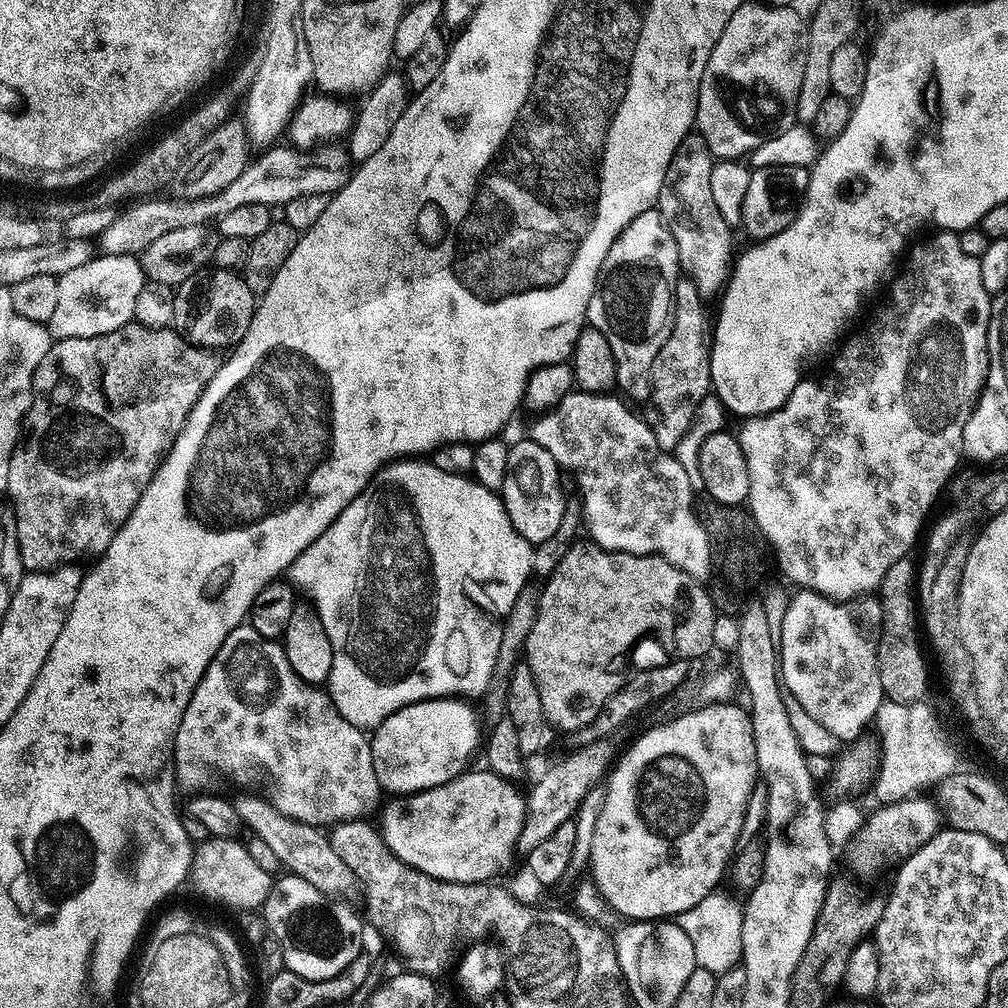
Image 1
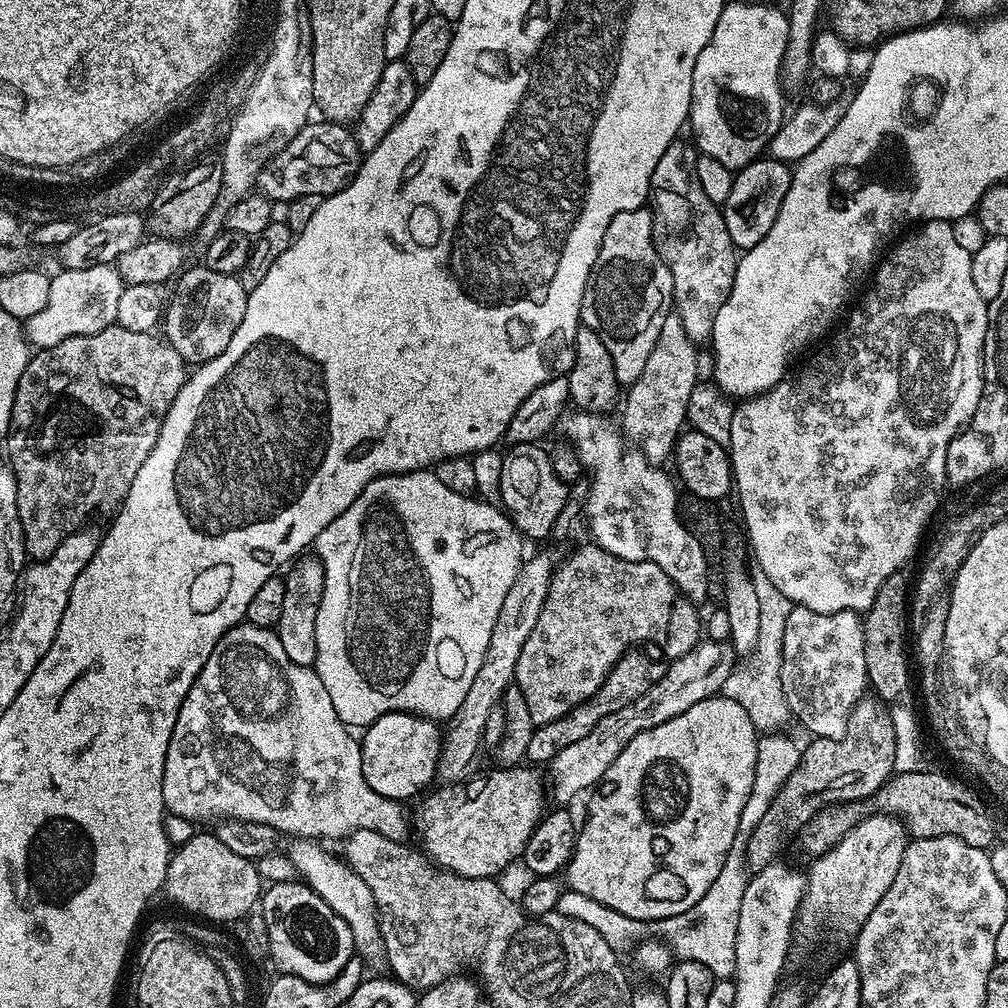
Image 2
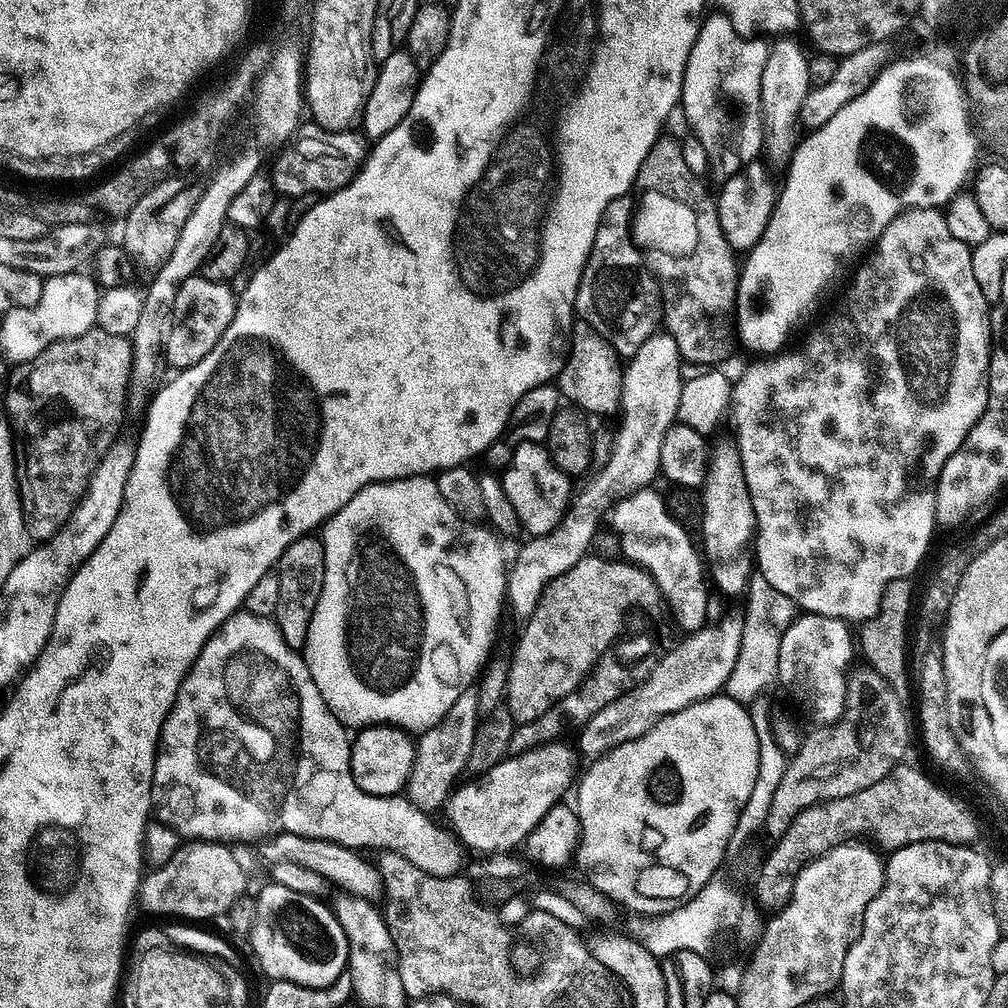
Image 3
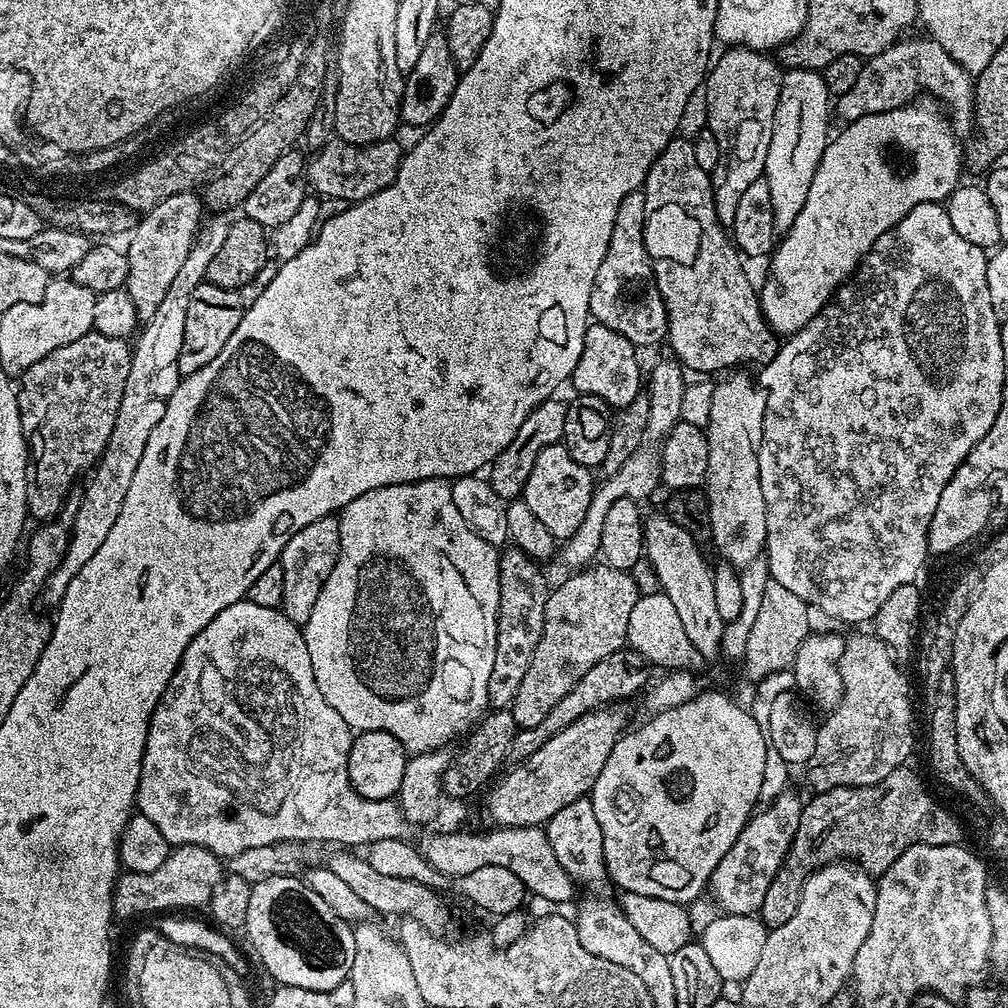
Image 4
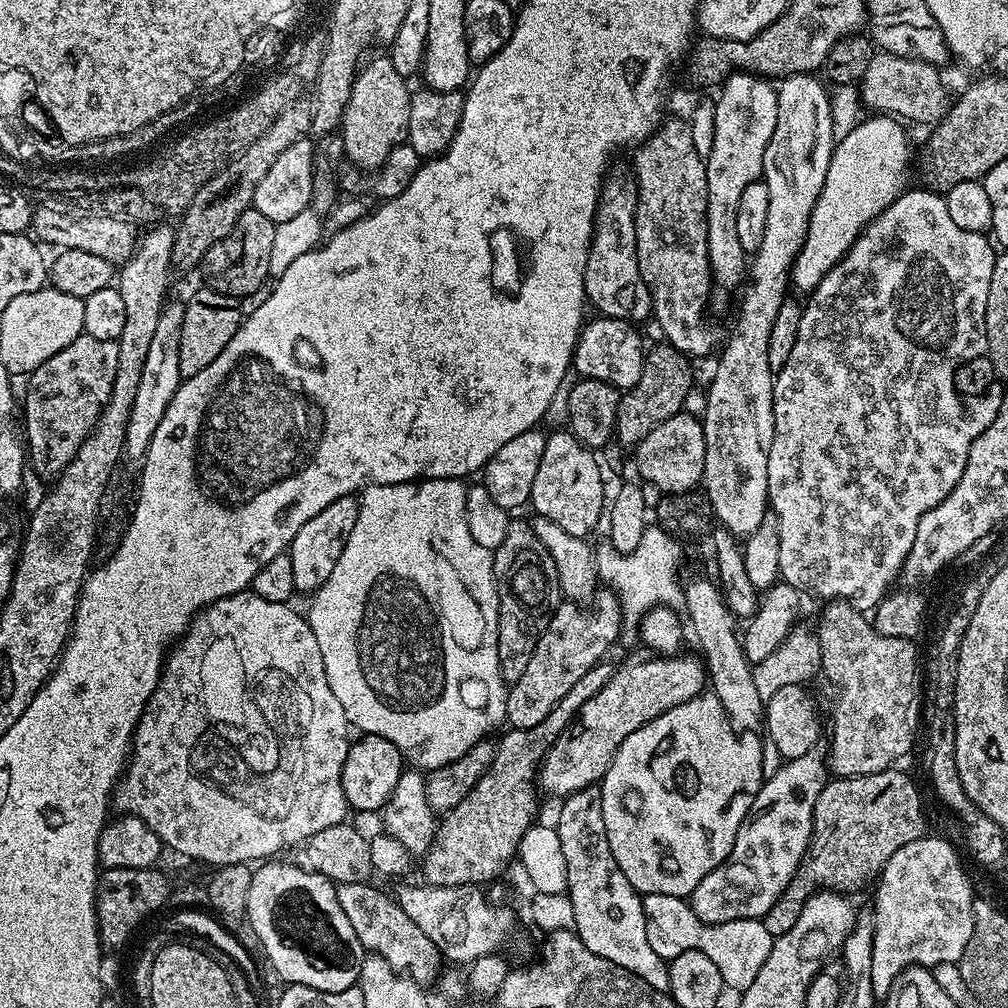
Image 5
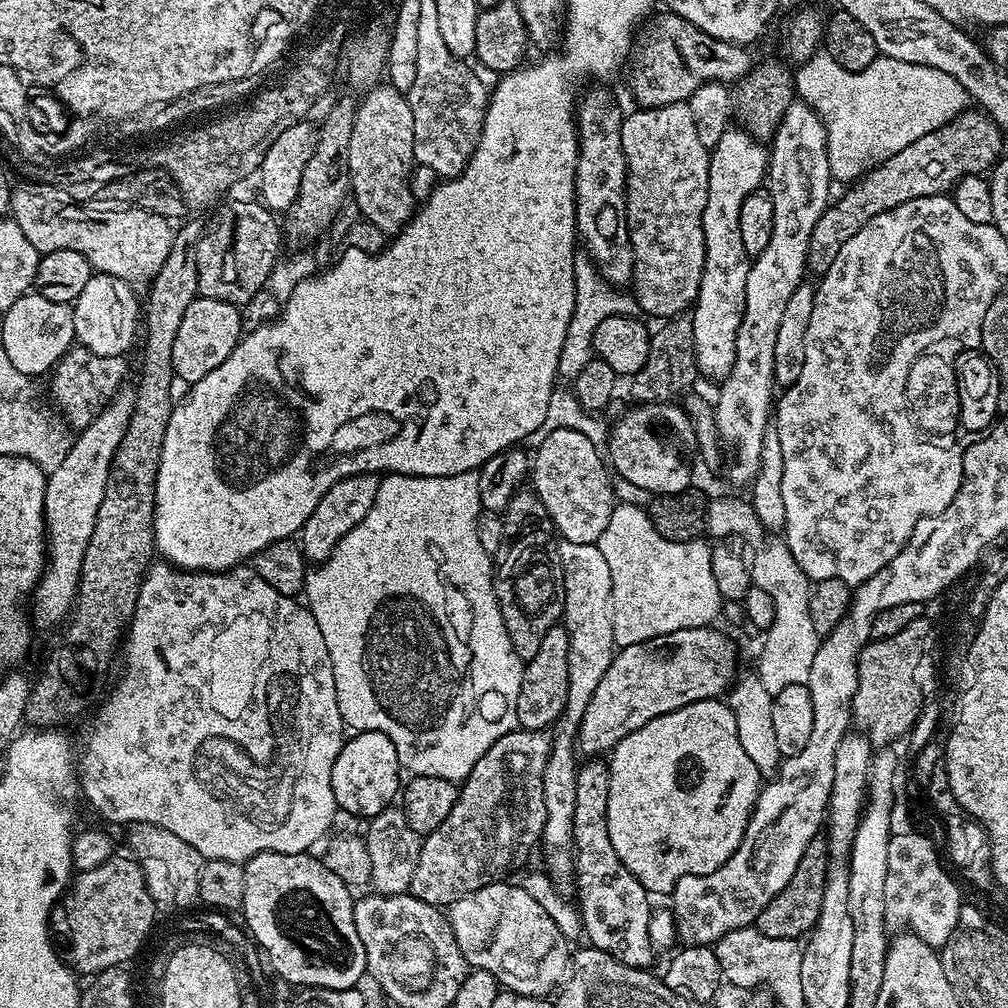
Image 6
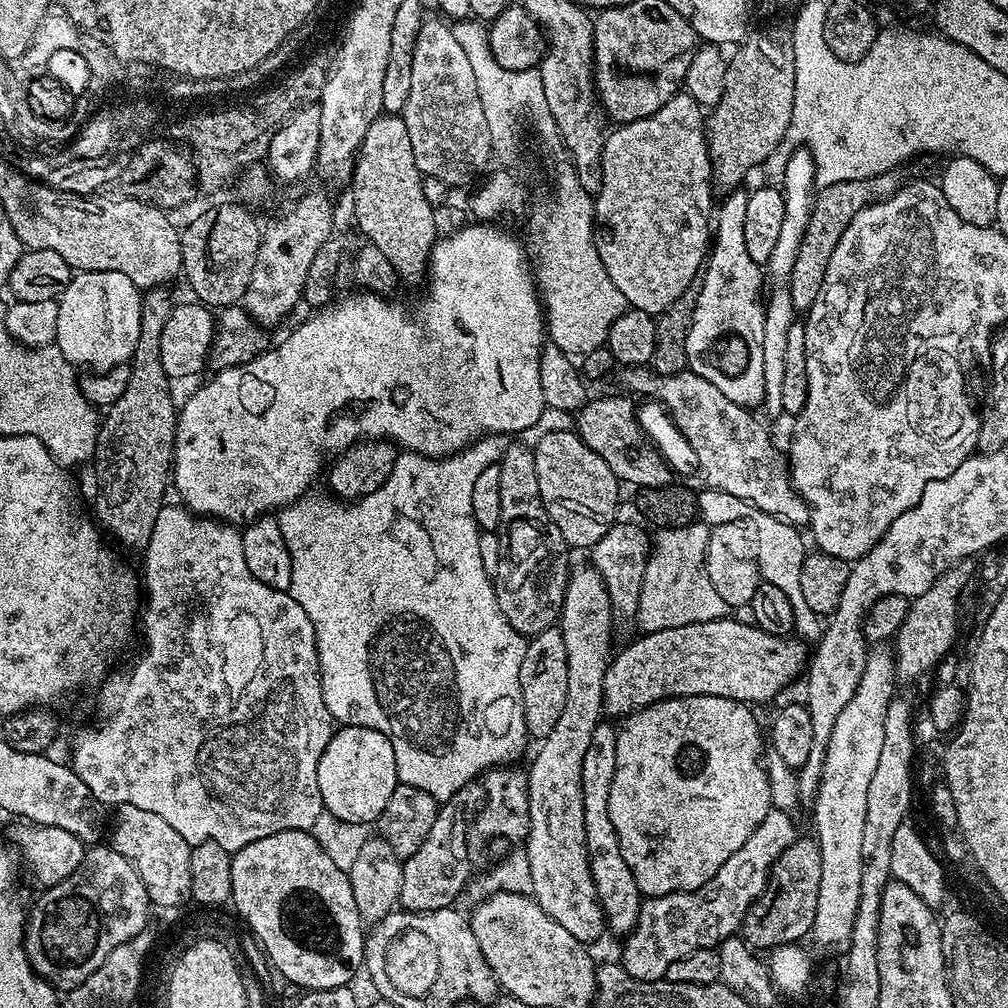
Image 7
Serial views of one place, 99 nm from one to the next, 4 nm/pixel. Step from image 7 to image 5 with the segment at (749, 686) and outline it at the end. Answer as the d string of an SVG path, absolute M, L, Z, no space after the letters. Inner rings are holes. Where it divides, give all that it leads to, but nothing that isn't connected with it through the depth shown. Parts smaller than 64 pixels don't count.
M653 655L653 660L636 660L633 664L624 664L613 671L610 682L578 710L578 714L558 734L558 738L548 748L548 753L540 761L538 769L538 788L541 793L549 792L552 796L563 798L574 794L583 788L599 785L604 779L610 762L614 762L614 754L634 730L638 730L646 722L666 714L666 710L674 710L674 706L682 706L682 702L690 702L690 698L700 695L706 688L706 669L703 659L699 655L684 656L677 655Z

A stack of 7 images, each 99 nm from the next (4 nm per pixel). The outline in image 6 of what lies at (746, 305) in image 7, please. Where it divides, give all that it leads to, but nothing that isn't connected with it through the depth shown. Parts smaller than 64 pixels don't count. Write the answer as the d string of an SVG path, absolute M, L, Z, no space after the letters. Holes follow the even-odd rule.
M730 126L718 138L718 146L708 158L706 210L702 214L704 231L704 269L696 302L690 315L694 330L696 364L701 377L723 382L736 357L738 326L746 306L746 274L750 258L742 246L742 202L765 183L769 149L743 127Z

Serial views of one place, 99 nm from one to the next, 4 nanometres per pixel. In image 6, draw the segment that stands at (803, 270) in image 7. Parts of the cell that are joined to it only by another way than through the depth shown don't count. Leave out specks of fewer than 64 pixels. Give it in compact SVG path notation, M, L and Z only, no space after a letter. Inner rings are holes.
M969 110L958 118L946 122L946 126L938 126L938 130L930 130L918 142L906 146L906 150L898 150L881 164L868 169L840 197L833 199L824 209L822 218L814 226L808 243L807 267L822 274L838 258L838 250L858 234L858 230L870 218L882 214L886 210L894 210L894 206L902 206L902 202L910 202L914 198L942 196L951 193L956 183L967 176L979 176L987 173L1001 159L1004 148L1005 133L991 116L980 110Z

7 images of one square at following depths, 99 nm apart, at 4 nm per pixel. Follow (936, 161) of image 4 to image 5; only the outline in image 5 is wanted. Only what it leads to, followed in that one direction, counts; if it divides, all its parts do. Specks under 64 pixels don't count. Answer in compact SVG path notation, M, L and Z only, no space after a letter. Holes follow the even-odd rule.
M876 114L873 120L865 119L857 123L847 134L839 137L832 149L830 166L826 170L826 182L822 186L822 194L818 194L818 202L812 211L808 223L808 233L804 239L802 250L792 263L790 284L793 289L811 294L826 278L828 271L839 263L846 253L854 246L860 233L877 220L882 213L900 196L904 195L908 184L908 167L912 164L912 152L908 149L908 136L904 133L905 125L899 119L887 114Z

